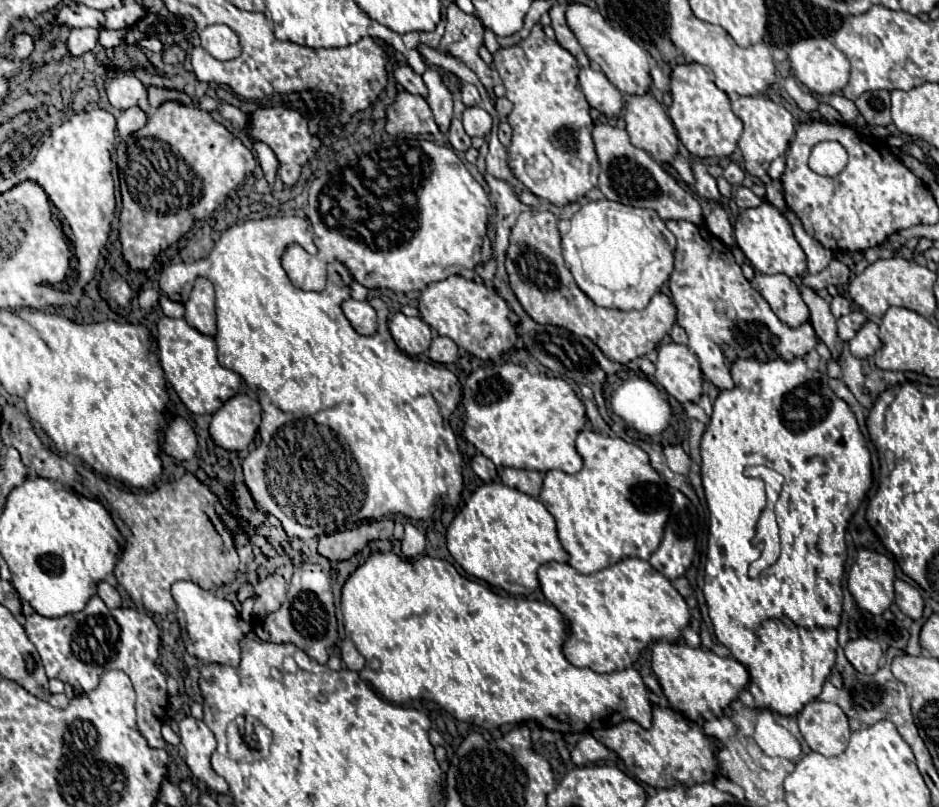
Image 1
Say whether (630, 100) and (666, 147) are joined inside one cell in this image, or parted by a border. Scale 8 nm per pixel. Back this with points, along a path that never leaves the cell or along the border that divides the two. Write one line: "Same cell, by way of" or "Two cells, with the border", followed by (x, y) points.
Same cell, by way of (662, 140)

